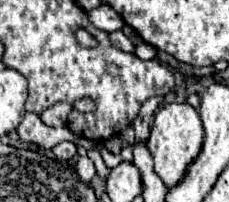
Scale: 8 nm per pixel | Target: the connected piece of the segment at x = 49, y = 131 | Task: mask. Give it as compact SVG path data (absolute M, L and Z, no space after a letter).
M26 113L24 115L22 123L18 125L18 135L24 143L34 143L34 145L40 145L44 149L52 149L54 145L58 145L62 141L78 143L78 139L80 139L68 127L56 129L56 127L44 125L40 115L36 115L36 113Z

